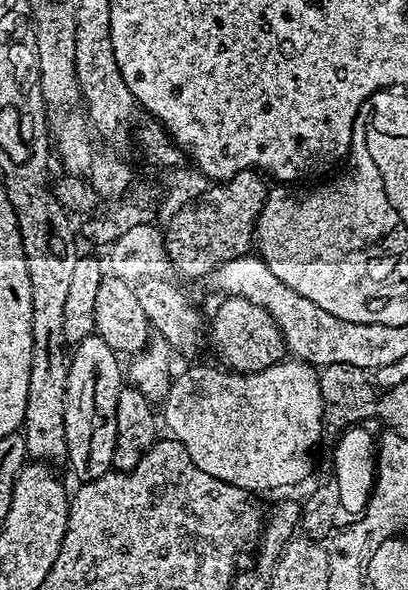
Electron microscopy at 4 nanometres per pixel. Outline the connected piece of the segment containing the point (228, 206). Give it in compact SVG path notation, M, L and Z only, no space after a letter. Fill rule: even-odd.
M245 170L224 182L210 185L199 198L182 206L170 218L164 230L164 241L175 275L206 280L217 266L251 253L256 242L254 228L268 193L265 181L267 179L259 171Z

